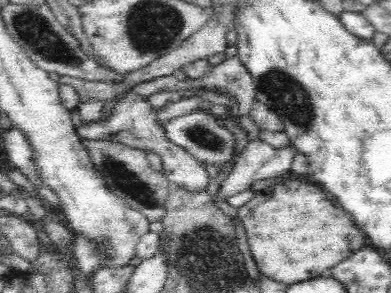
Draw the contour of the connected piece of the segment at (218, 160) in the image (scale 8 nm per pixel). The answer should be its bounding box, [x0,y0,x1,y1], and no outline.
[163,109,236,169]

